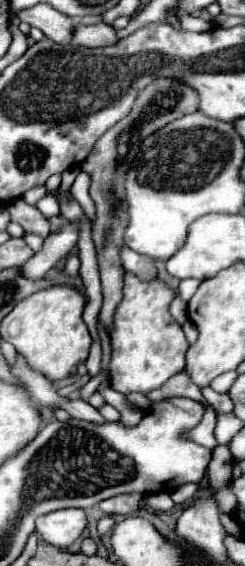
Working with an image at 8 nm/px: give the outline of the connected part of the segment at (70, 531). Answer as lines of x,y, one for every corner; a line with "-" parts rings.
56,510
46,516
40,516
36,520
36,532
38,536
56,546
56,548
68,548
86,528
86,514
84,510

